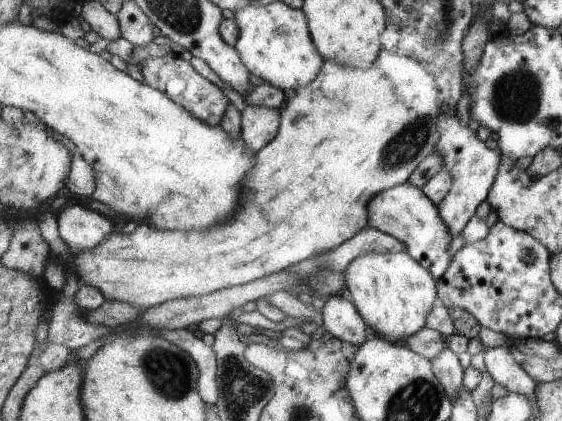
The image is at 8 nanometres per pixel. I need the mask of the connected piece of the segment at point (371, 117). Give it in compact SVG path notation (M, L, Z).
M386 48L381 51L378 59L374 62L374 67L370 67L368 71L325 60L325 65L322 66L320 75L312 83L304 87L285 90L286 99L281 107L281 130L273 142L270 142L257 153L257 162L253 165L253 169L249 171L249 174L245 175L245 190L243 191L241 208L230 223L224 223L224 225L218 225L218 227L210 227L210 229L168 231L168 233L166 231L158 231L158 229L150 229L146 223L140 225L130 235L124 235L117 230L106 241L94 247L94 249L74 251L73 264L71 265L74 277L70 277L68 271L64 269L64 273L67 275L67 283L68 281L76 281L79 288L82 285L89 285L100 292L106 300L131 303L145 311L148 308L162 305L170 300L205 296L229 287L247 284L258 278L281 272L286 267L293 266L294 263L303 262L309 257L335 250L369 225L369 203L377 193L400 184L405 184L410 179L410 175L416 171L416 167L430 153L435 151L438 140L441 138L441 131L437 126L437 119L441 114L441 92L438 89L440 81L438 77L426 69L423 63L406 56L390 53Z

